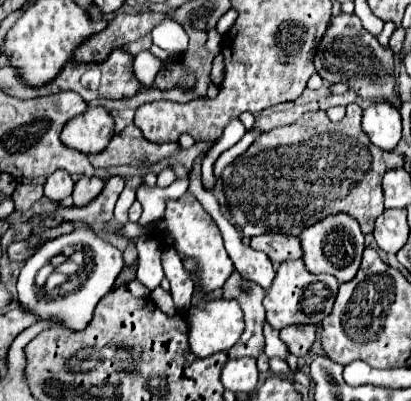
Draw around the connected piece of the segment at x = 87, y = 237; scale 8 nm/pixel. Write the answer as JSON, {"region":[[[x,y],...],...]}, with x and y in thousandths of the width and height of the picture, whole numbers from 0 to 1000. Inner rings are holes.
{"region":[[[197,566],[197,571],[187,571],[187,576],[168,581],[168,586],[148,586],[148,591],[129,596],[129,601],[109,606],[100,621],[90,621],[90,631],[85,631],[75,646],[66,646],[61,666],[51,671],[51,686],[46,686],[46,701],[41,701],[41,731],[46,731],[51,766],[56,766],[56,771],[71,771],[71,776],[80,776],[80,781],[90,781],[95,796],[134,791],[144,805],[158,805],[163,815],[173,815],[173,820],[182,820],[182,825],[197,825],[197,820],[221,800],[226,771],[231,771],[231,761],[241,756],[241,746],[246,746],[251,736],[260,736],[260,731],[275,721],[275,706],[280,706],[290,676],[299,671],[299,661],[304,661],[299,631],[294,631],[285,616],[275,616],[270,606],[241,596],[241,591],[236,591],[221,571],[212,571],[212,566]],[[158,611],[197,611],[202,621],[212,621],[212,626],[221,631],[226,666],[221,666],[221,676],[212,681],[212,691],[202,696],[202,706],[197,706],[178,731],[163,731],[163,736],[148,736],[148,741],[129,746],[129,741],[119,741],[119,736],[109,736],[105,726],[90,721],[85,686],[90,686],[90,676],[95,676],[105,661],[114,661],[134,636],[153,631]]]}

